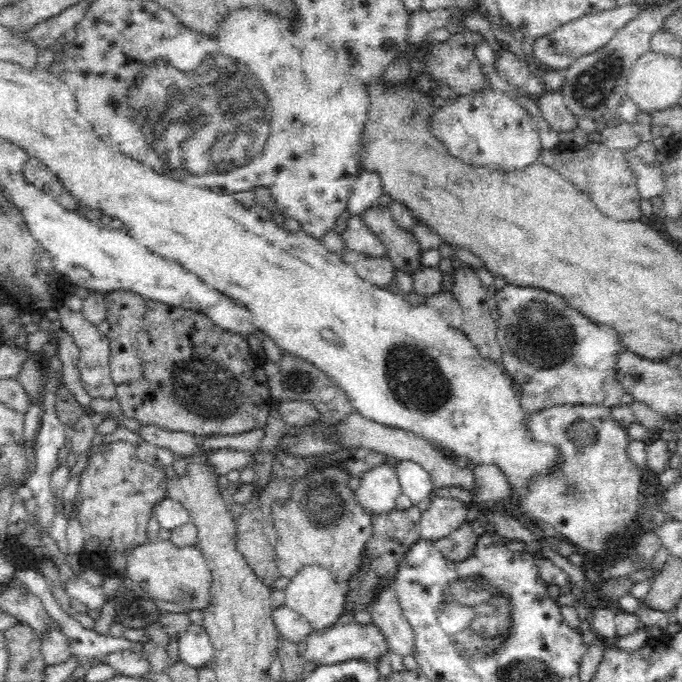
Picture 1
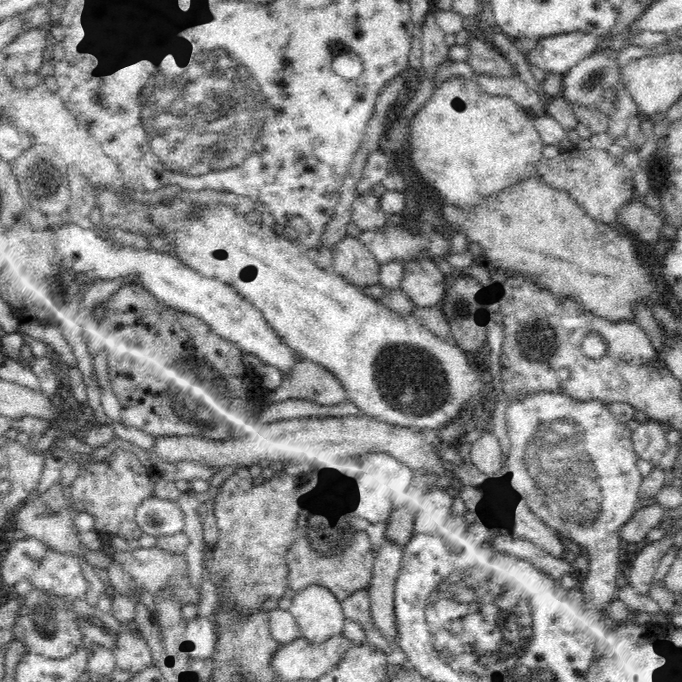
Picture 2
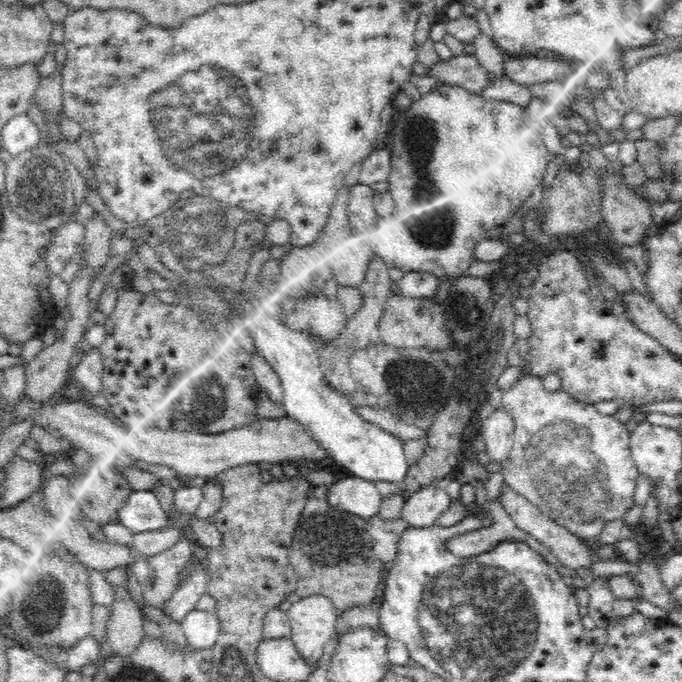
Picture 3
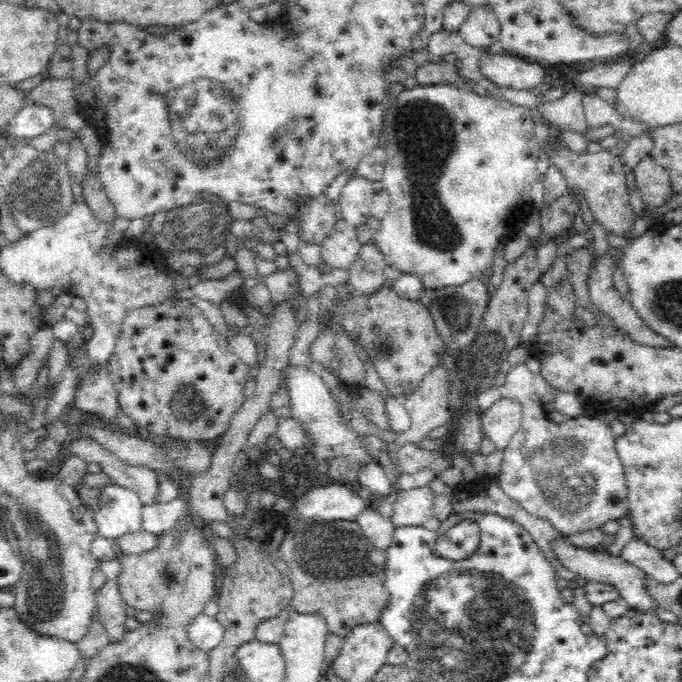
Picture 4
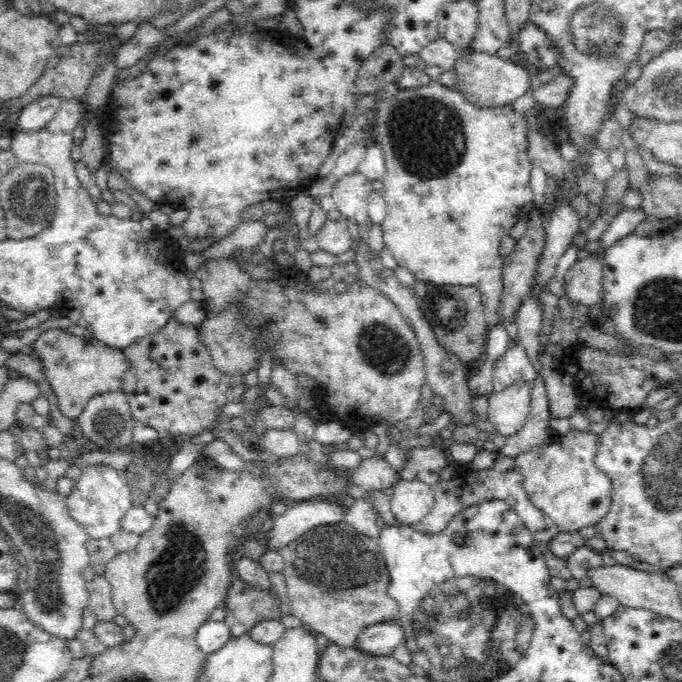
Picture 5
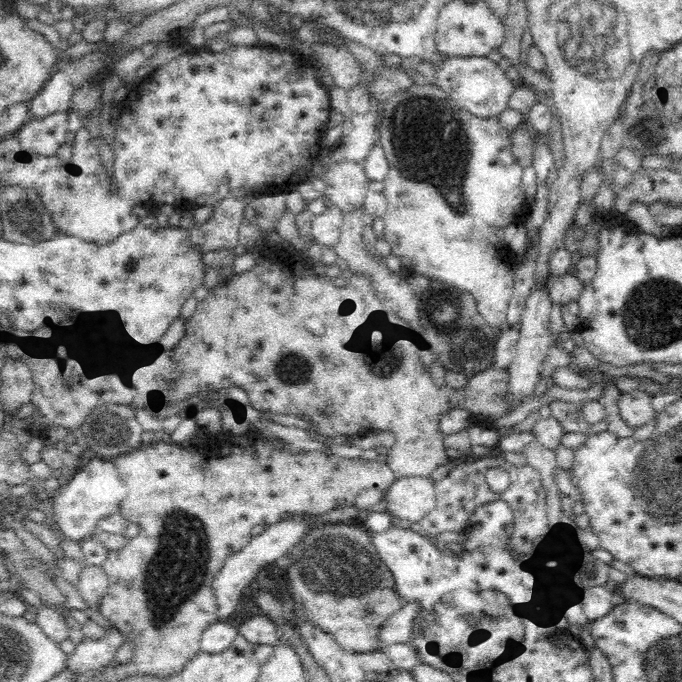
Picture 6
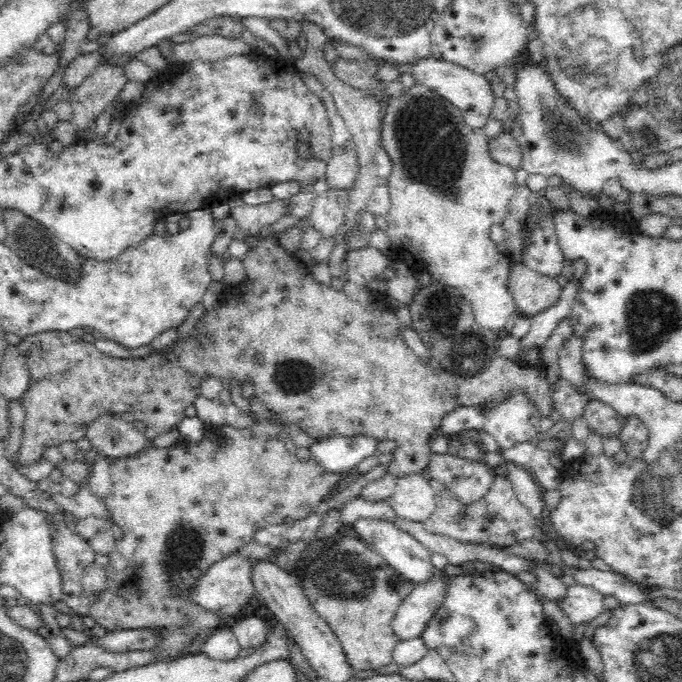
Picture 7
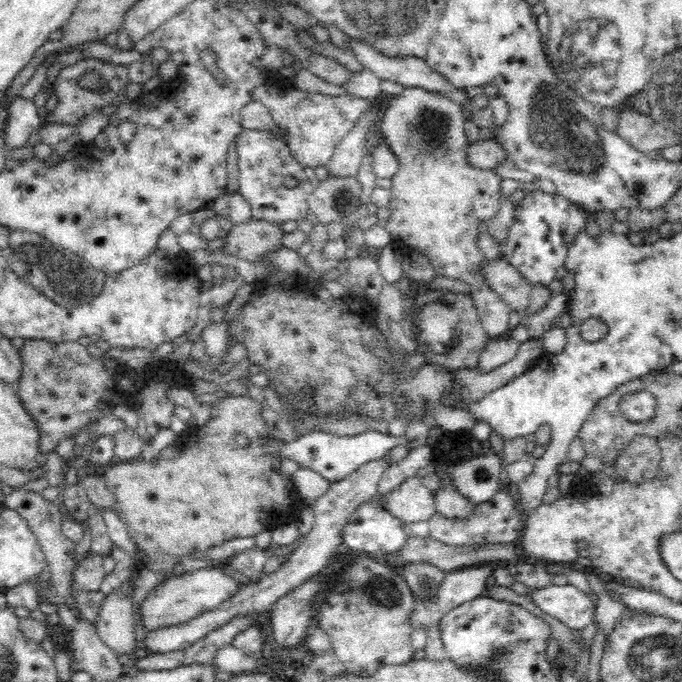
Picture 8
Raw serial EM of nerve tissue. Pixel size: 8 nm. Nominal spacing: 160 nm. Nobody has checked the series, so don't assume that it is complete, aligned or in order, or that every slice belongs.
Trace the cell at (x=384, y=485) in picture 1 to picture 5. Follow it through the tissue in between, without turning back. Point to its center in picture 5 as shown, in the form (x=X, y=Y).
(x=299, y=518)

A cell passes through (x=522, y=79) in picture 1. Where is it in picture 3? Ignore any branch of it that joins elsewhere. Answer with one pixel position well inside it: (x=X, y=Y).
(x=464, y=71)

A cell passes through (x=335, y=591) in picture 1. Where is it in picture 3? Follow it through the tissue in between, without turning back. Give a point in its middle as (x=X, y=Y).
(x=313, y=621)

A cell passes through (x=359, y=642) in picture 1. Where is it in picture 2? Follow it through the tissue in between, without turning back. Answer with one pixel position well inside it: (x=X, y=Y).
(x=297, y=660)

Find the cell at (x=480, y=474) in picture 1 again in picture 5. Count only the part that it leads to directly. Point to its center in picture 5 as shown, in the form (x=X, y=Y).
(x=508, y=410)

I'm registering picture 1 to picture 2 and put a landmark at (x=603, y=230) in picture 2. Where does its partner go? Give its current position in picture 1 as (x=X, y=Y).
(x=606, y=232)

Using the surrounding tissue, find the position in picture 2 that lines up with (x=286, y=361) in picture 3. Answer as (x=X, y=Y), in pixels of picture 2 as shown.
(x=280, y=362)

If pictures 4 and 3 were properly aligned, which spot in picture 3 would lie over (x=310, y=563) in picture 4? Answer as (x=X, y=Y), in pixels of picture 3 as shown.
(x=313, y=560)

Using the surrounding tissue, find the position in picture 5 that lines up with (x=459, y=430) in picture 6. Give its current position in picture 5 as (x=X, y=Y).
(x=459, y=430)

